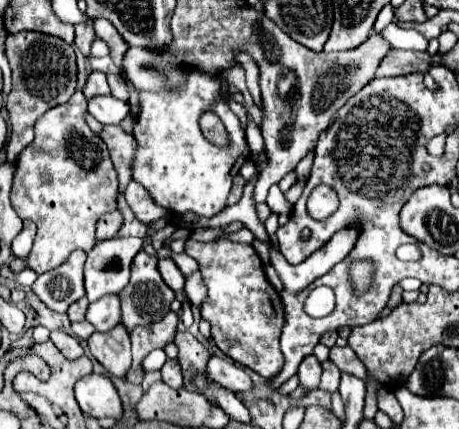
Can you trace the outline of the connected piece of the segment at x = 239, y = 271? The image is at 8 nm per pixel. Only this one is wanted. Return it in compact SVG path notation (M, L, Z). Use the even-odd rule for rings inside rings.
M188 239L184 251L198 261L208 287L208 297L200 305L200 317L210 323L210 335L216 347L236 363L256 371L264 379L272 379L284 365L280 351L284 309L278 291L266 279L264 265L254 247L226 239L212 243Z

